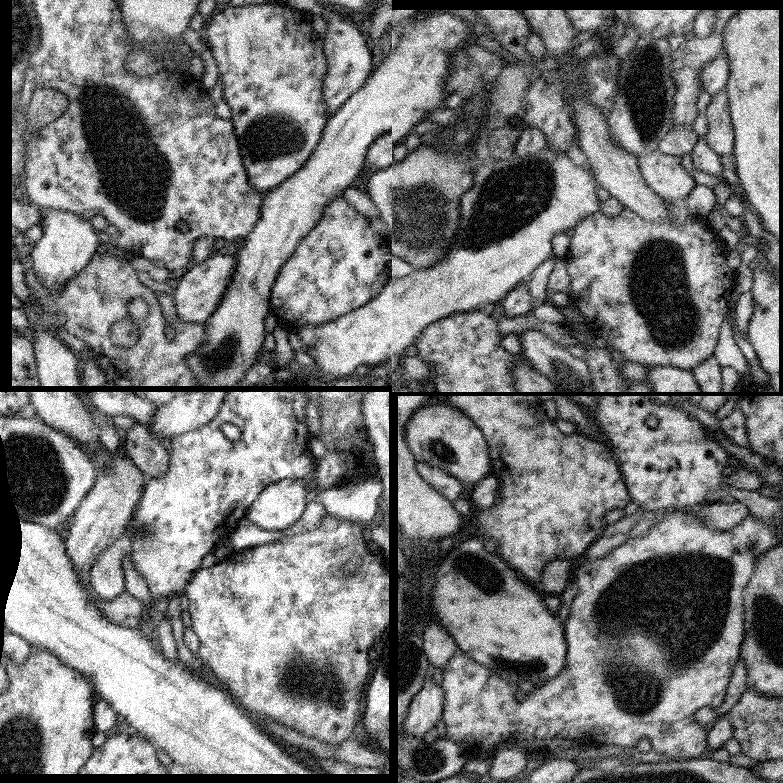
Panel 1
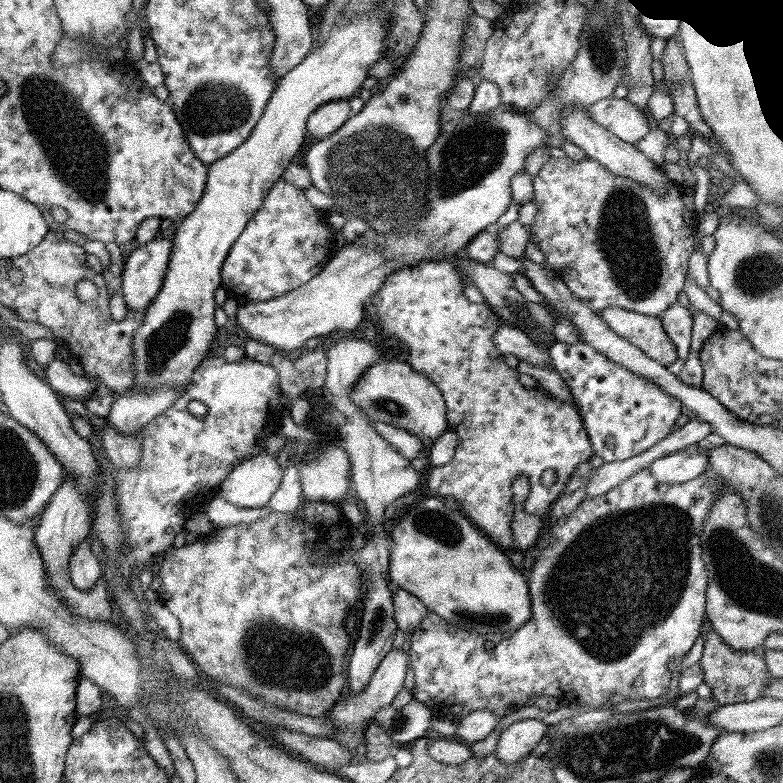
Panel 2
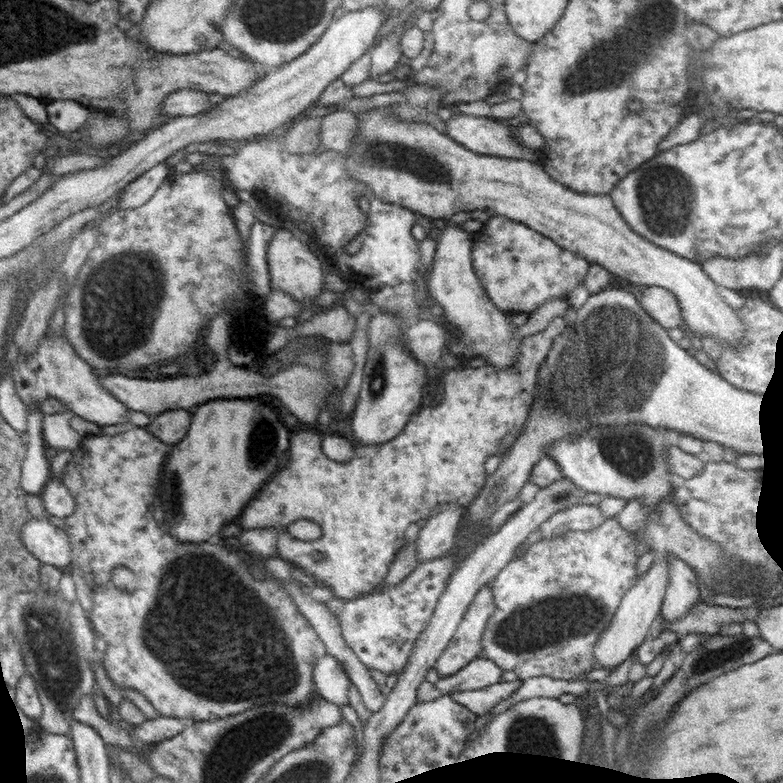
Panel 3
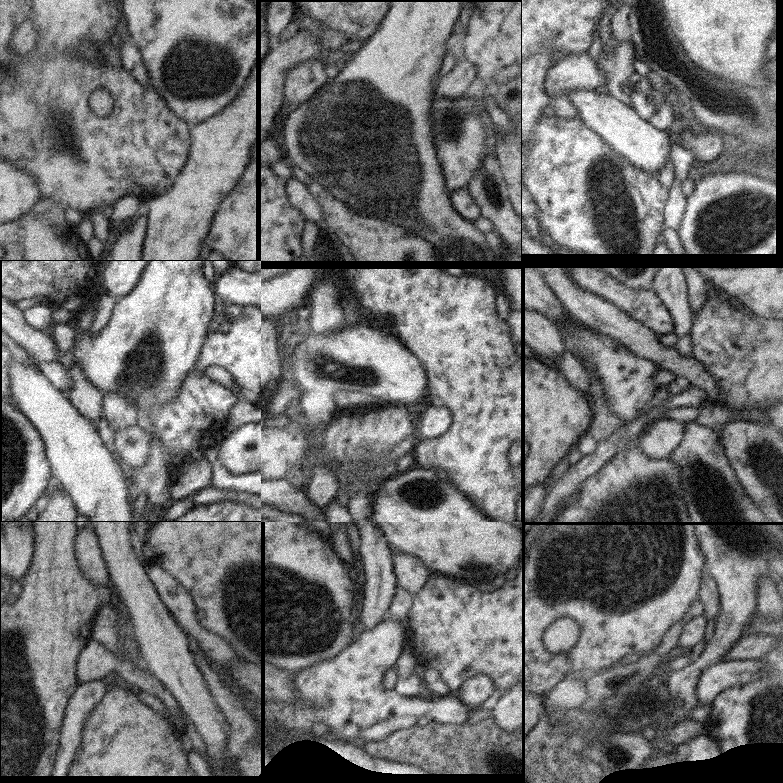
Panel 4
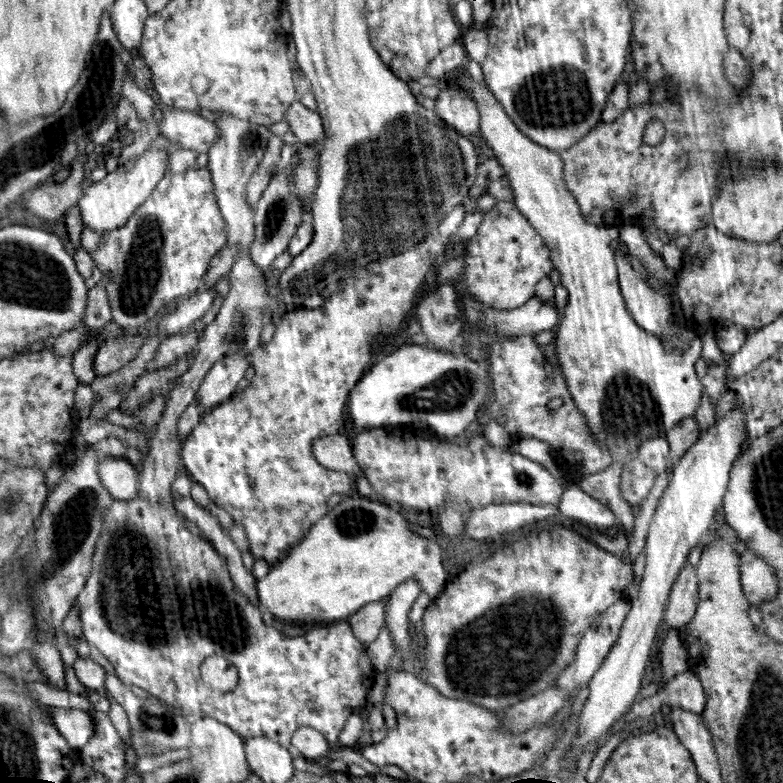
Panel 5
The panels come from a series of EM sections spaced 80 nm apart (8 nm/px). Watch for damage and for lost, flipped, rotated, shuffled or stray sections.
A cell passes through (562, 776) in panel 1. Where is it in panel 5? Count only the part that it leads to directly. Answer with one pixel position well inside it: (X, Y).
(272, 764)

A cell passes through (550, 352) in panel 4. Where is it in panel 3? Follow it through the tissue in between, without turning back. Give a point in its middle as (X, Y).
(436, 538)

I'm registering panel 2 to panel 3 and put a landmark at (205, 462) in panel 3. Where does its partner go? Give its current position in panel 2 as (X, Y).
(448, 583)

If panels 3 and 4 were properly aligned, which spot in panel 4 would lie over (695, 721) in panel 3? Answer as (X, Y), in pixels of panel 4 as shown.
(714, 60)

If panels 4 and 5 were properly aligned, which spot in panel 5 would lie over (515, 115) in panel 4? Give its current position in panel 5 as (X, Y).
(246, 153)

